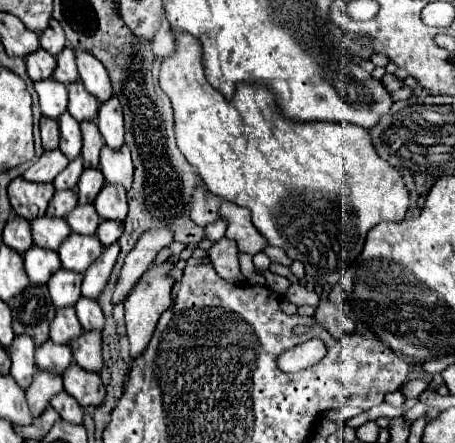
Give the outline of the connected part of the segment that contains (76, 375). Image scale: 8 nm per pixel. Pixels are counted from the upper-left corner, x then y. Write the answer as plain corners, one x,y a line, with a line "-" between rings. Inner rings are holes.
73,365
63,373
63,385
65,391
79,401
81,407
99,407
105,403
107,393
101,383
101,377
97,373
81,369
79,365

